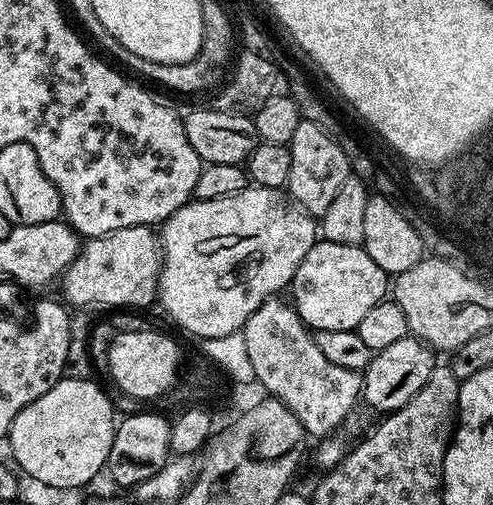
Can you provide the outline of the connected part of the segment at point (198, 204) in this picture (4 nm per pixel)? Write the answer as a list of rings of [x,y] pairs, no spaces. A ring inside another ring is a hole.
[[[249,186],[241,194],[212,200],[192,199],[161,225],[163,268],[159,272],[158,303],[187,332],[203,340],[222,338],[240,331],[246,320],[279,292],[297,274],[297,266],[317,242],[317,220],[286,191]]]

